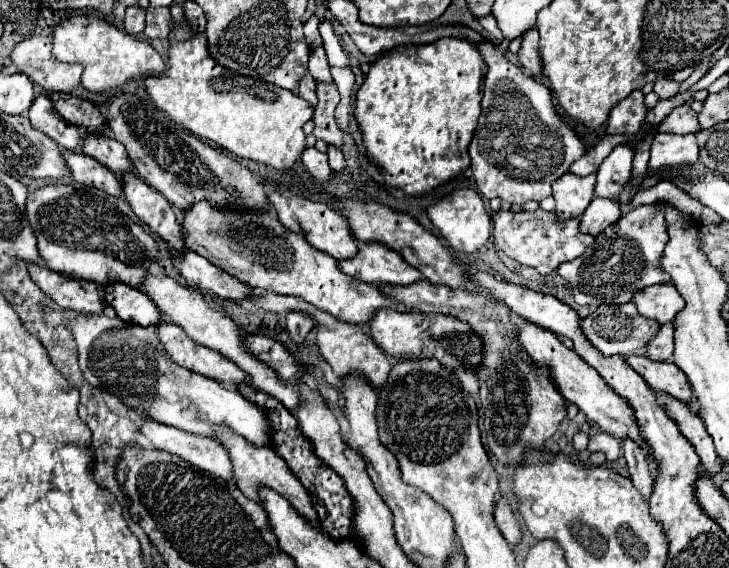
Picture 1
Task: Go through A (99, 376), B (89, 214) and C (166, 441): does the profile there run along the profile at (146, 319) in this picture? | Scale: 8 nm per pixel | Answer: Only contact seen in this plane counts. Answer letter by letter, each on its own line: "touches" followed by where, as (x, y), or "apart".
A: touches (132, 323)
B: touches (122, 283)
C: apart

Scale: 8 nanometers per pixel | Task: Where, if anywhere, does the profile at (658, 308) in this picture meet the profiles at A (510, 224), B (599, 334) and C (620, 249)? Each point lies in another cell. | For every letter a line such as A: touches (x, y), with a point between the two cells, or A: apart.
A: apart
B: touches (643, 315)
C: touches (649, 285)

